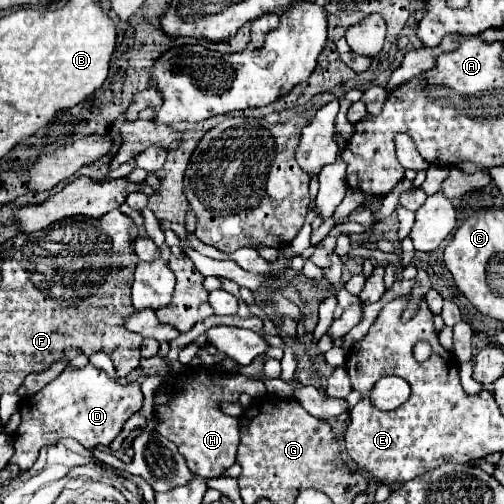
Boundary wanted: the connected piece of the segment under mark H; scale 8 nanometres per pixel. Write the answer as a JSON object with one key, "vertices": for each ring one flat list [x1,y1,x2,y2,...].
{"vertices":[[199,368,187,376,179,376,179,380,181,384,175,388,173,394,169,394,167,402,153,404,153,432,169,438,177,446,193,474,205,478,219,478,229,466,235,464,235,454,239,446,239,418,225,414,221,410,221,404,239,402,239,396,243,392,265,394,265,384,239,372,217,374,205,368]]}

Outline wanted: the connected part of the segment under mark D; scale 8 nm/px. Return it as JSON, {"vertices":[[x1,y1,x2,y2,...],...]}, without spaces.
{"vertices":[[91,364,85,368,65,368,43,390,21,402,21,424,15,434,15,454,11,456,11,464,17,464,21,470,29,470,37,460,41,446,55,444,65,436,75,438,87,450,95,450,99,444,109,446,121,432,123,424,141,410,141,382,145,378,147,374,143,372,135,382,121,386]]}

